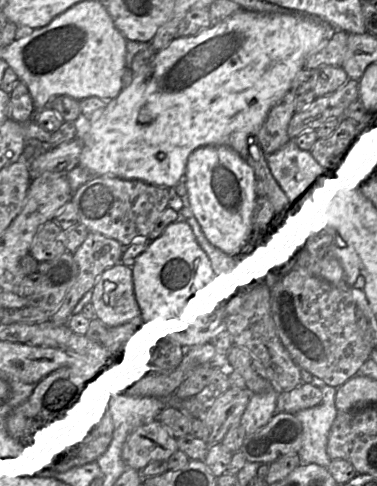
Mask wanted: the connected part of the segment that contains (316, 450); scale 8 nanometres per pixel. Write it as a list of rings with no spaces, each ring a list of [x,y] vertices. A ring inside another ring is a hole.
[[[300,367],[300,371],[303,381],[313,382],[322,390],[318,404],[297,410],[302,426],[302,445],[298,452],[300,464],[314,463],[327,467],[331,462],[327,453],[328,437],[338,412],[335,405],[337,387],[328,385],[305,368]]]

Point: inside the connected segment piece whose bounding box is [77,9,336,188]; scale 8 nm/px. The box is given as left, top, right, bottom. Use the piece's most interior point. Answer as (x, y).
(217, 87)

